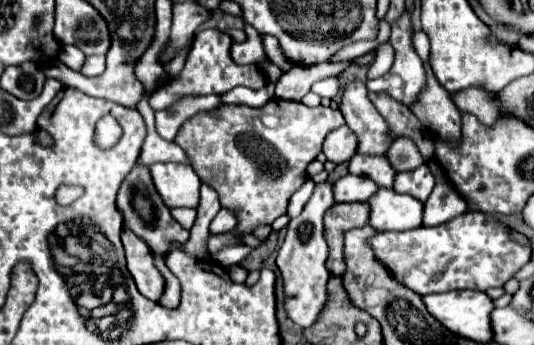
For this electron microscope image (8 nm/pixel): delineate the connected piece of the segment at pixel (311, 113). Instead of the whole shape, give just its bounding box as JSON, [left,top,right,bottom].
[174,98,344,256]

